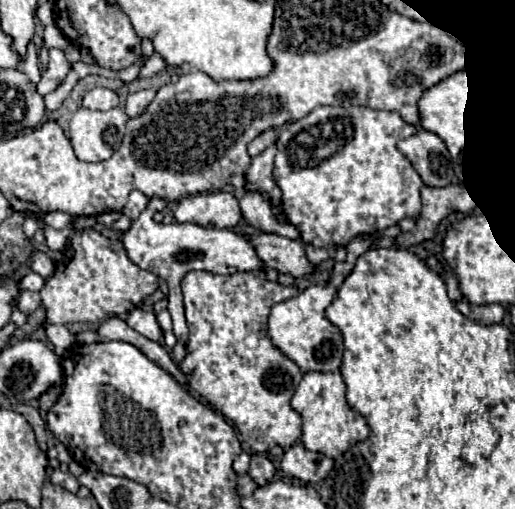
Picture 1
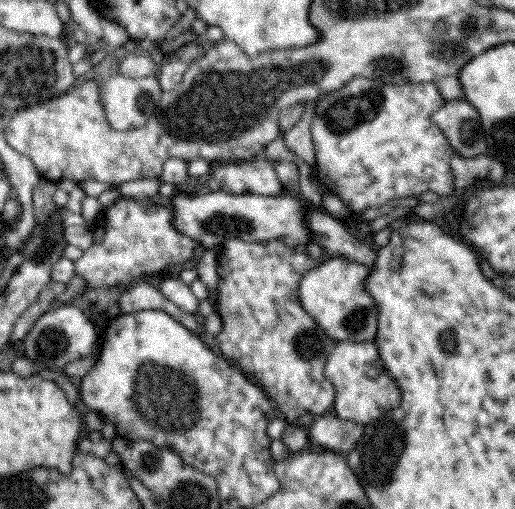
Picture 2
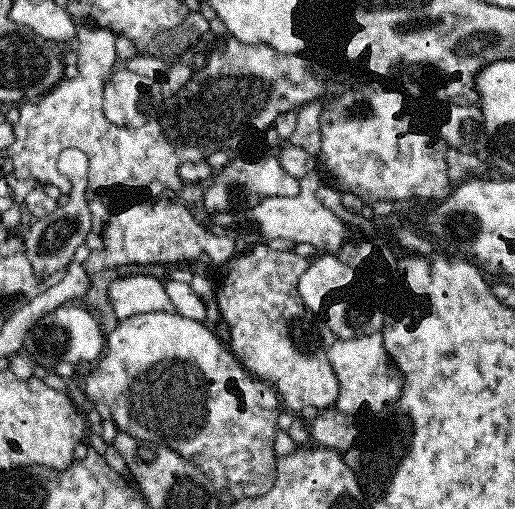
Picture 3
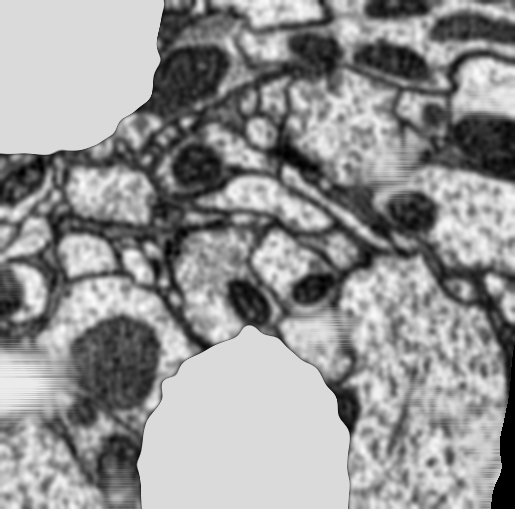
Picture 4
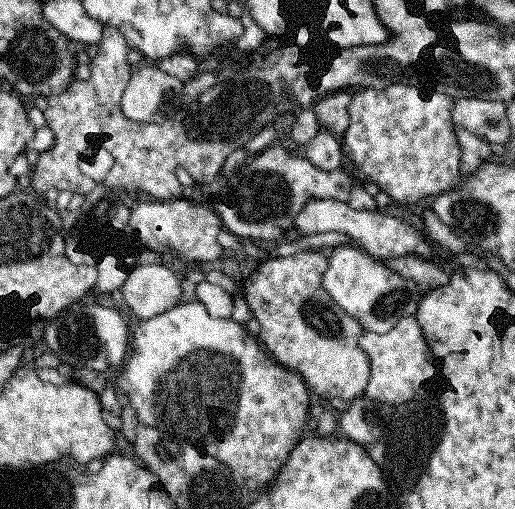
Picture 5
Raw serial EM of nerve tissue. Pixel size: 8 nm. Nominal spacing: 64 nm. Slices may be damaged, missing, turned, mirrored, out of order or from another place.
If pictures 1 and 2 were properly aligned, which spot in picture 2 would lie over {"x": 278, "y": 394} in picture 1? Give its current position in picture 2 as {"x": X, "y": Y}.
{"x": 309, "y": 364}

